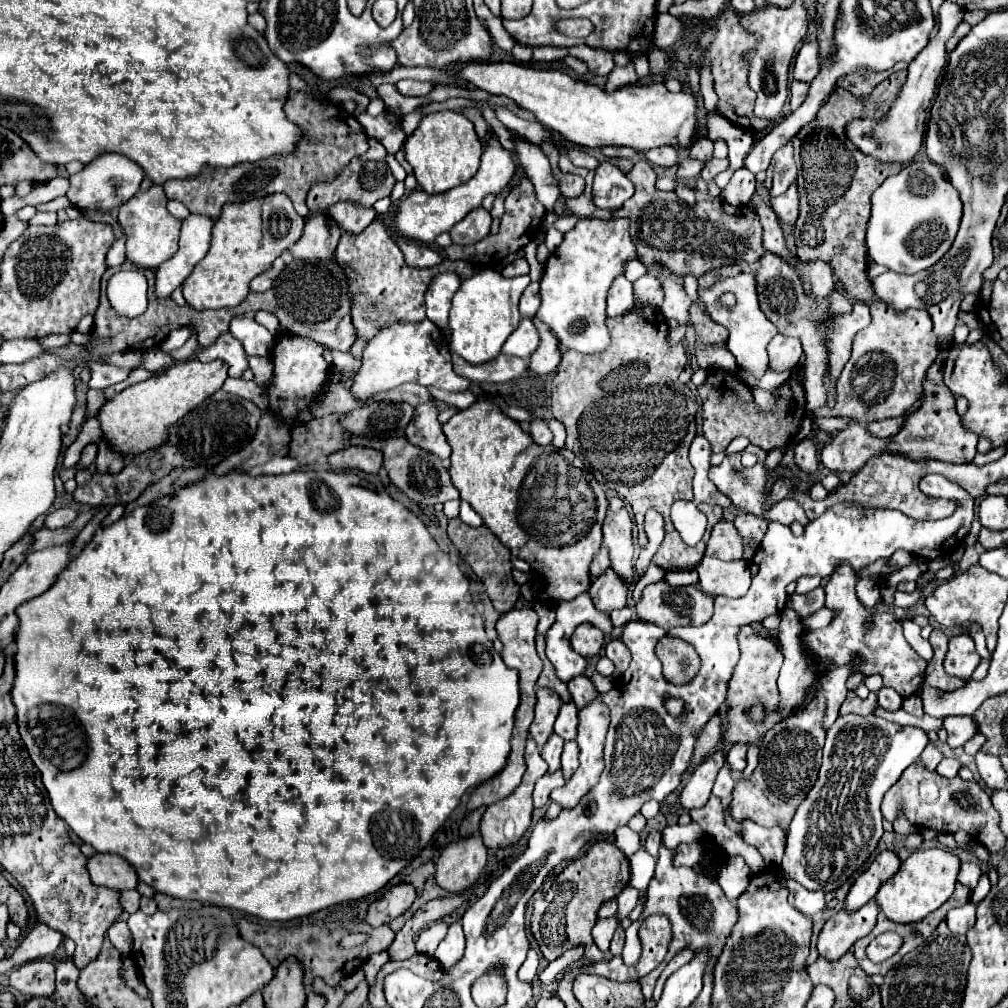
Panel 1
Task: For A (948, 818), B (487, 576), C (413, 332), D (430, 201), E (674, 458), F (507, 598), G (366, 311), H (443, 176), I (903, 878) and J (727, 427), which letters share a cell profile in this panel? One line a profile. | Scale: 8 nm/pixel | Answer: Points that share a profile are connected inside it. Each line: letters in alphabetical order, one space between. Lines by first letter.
A
B F
C
D
E
G
H
I
J

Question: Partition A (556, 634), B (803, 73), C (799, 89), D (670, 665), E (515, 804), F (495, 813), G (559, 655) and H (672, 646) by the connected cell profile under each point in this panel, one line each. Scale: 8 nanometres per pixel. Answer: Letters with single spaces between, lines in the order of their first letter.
A G
B
C
D H
E F

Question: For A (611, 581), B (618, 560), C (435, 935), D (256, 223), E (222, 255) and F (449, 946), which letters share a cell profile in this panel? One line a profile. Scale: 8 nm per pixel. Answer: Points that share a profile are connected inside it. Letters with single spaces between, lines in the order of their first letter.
A
B
C
D E
F

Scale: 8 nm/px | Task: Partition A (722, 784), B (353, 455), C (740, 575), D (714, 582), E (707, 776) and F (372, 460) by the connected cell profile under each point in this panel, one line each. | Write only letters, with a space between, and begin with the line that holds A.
A
B F
C D
E

